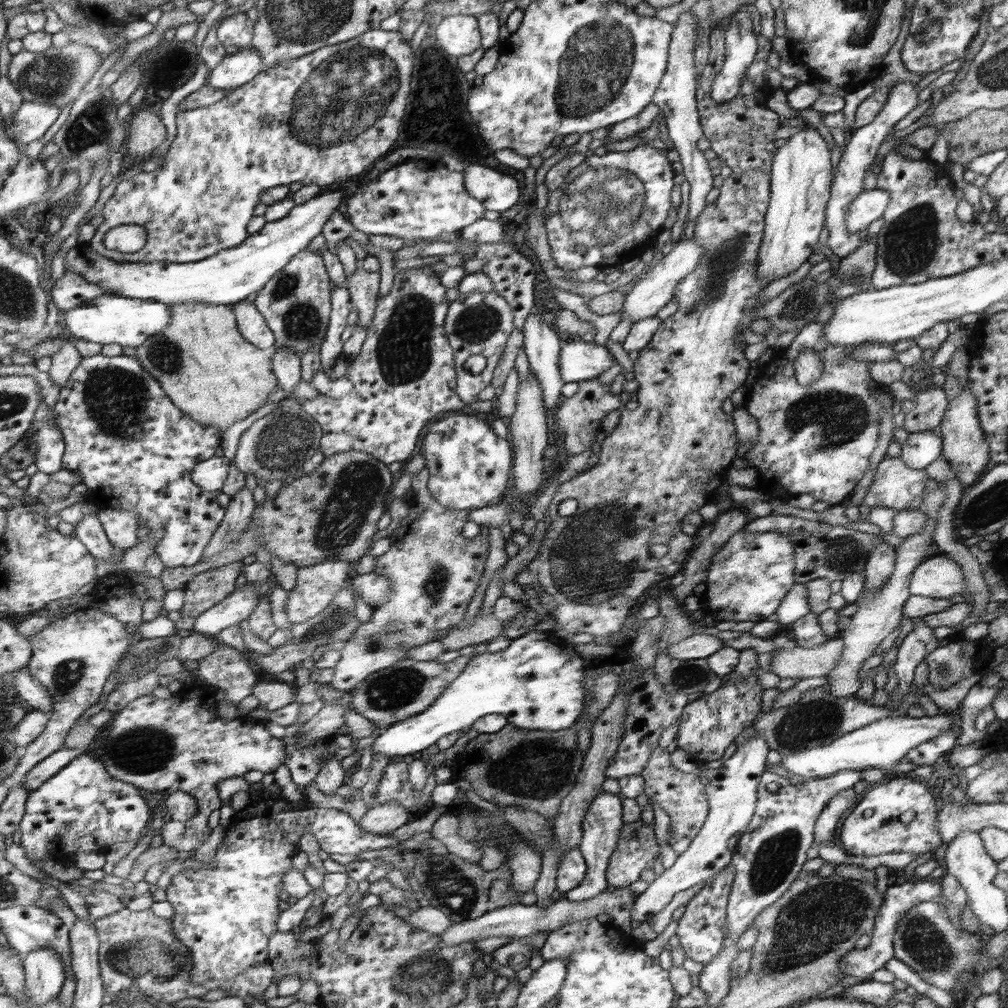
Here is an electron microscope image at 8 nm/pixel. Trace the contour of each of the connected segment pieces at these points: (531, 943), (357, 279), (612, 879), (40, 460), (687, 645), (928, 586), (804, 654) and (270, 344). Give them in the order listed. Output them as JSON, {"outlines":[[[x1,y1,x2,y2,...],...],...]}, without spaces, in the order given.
{"outlines":[[[538,931,523,939,511,939,491,955,498,964,519,971,529,967,532,956,536,954,534,950,540,950,546,938,546,931]],[[358,268,345,278,344,286,349,290,352,307,358,309,357,325,362,328,368,327,378,301,381,276,378,272,366,272]],[[638,818,635,822,623,824,619,836,605,872,608,884,615,886,615,888,628,887,632,882,636,882,640,879,642,870,651,868,656,862,656,858,660,856,660,845,656,841,655,824,644,824,641,818]],[[42,398,41,404,38,405,37,416,34,418,33,428,36,432,31,438,34,440,34,444,38,446,38,449,36,449,36,466,40,472,46,472,49,475,62,470,65,456,65,439,62,438,63,434,58,431,58,428,52,426,52,422,55,422,54,418,56,418,54,407,48,408]],[[696,634,686,637,674,644,664,645,666,654,676,660,696,660,696,658,705,658,712,656,724,646,718,636,712,634]],[[934,554,917,566,910,580,912,596,950,599,955,594,966,595,966,581,961,566,946,554]],[[841,638,828,639,828,642,809,649,796,645,772,655,770,672,782,679,824,677,832,671,842,652,844,642]],[[247,300,240,301,233,305,233,309,243,338,261,350,271,351,274,348,275,337,256,305]]]}

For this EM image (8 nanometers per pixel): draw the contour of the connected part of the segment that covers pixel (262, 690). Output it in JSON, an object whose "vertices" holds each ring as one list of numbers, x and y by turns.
{"vertices":[[280,680,272,682,260,682,255,685,252,695,260,701,261,707,268,716,285,708,288,704,293,704,297,694,296,686,290,683,284,683]]}

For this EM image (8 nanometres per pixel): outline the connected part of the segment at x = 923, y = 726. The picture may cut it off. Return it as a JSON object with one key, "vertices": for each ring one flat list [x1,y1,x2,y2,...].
{"vertices":[[906,714,896,718,882,718,873,724,854,730,826,746,808,748,803,752,791,752,782,757,782,767,796,776,806,779,826,778,843,770,892,769,916,746,935,740,942,732,960,725,960,714,946,714,923,718,909,718]]}

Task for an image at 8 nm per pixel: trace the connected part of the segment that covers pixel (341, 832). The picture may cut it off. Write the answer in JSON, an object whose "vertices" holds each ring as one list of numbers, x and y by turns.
{"vertices":[[306,795,296,802,289,802,282,796,252,800,227,827,211,861,200,862,196,870,184,870,174,876,165,888,166,900,174,908,172,926,177,938,193,954,195,966,190,972,192,983,204,981,233,980,252,965,259,965,269,957,269,940,278,931,278,892,282,890,286,870,292,867,292,856,299,850,299,840,305,833,312,833,321,849,329,854,360,854,366,850,395,847,400,844,395,838,368,834,360,830,351,816,340,814,333,808,316,807]]}

